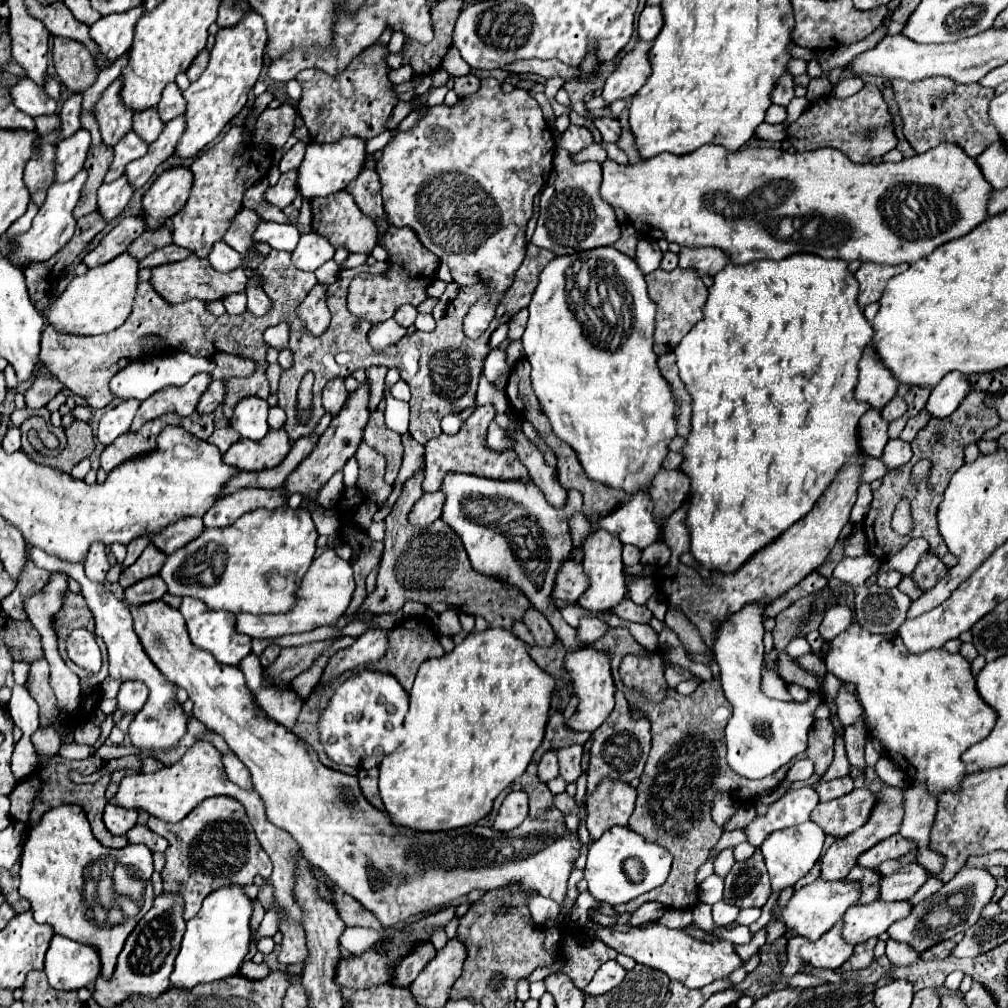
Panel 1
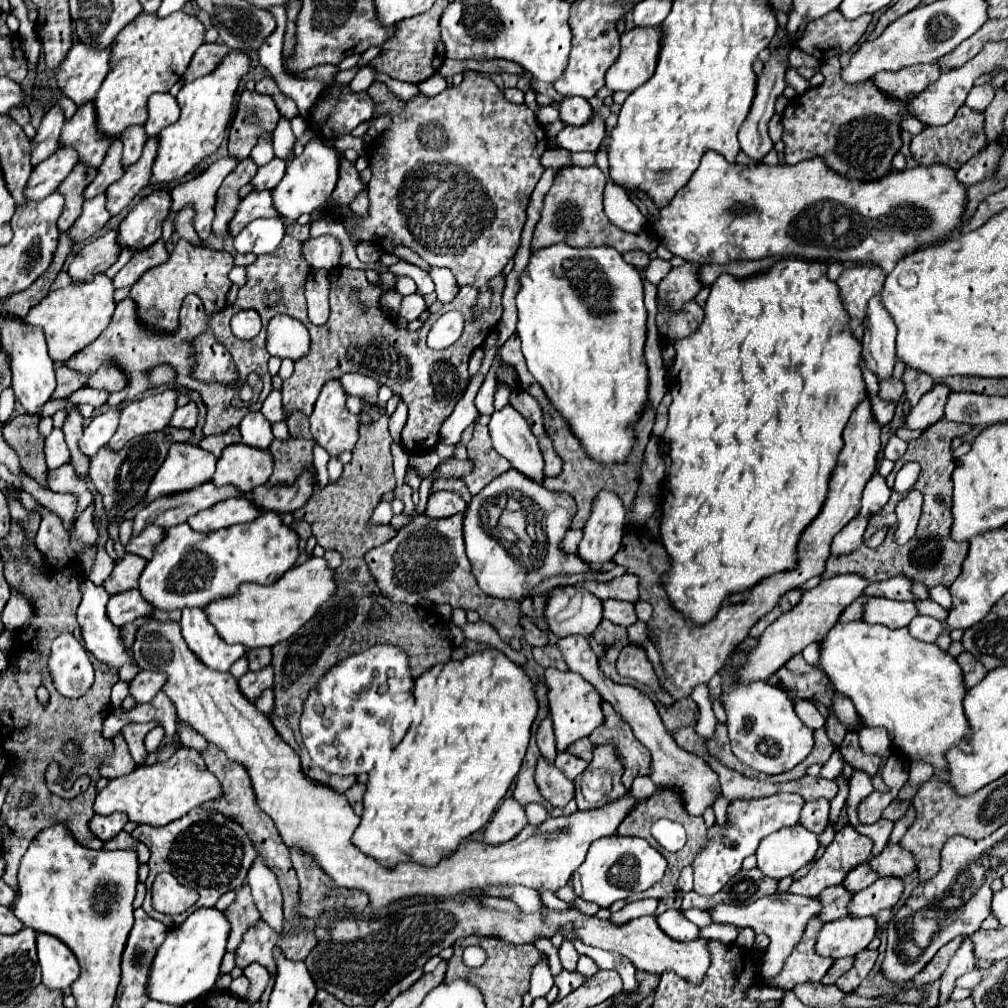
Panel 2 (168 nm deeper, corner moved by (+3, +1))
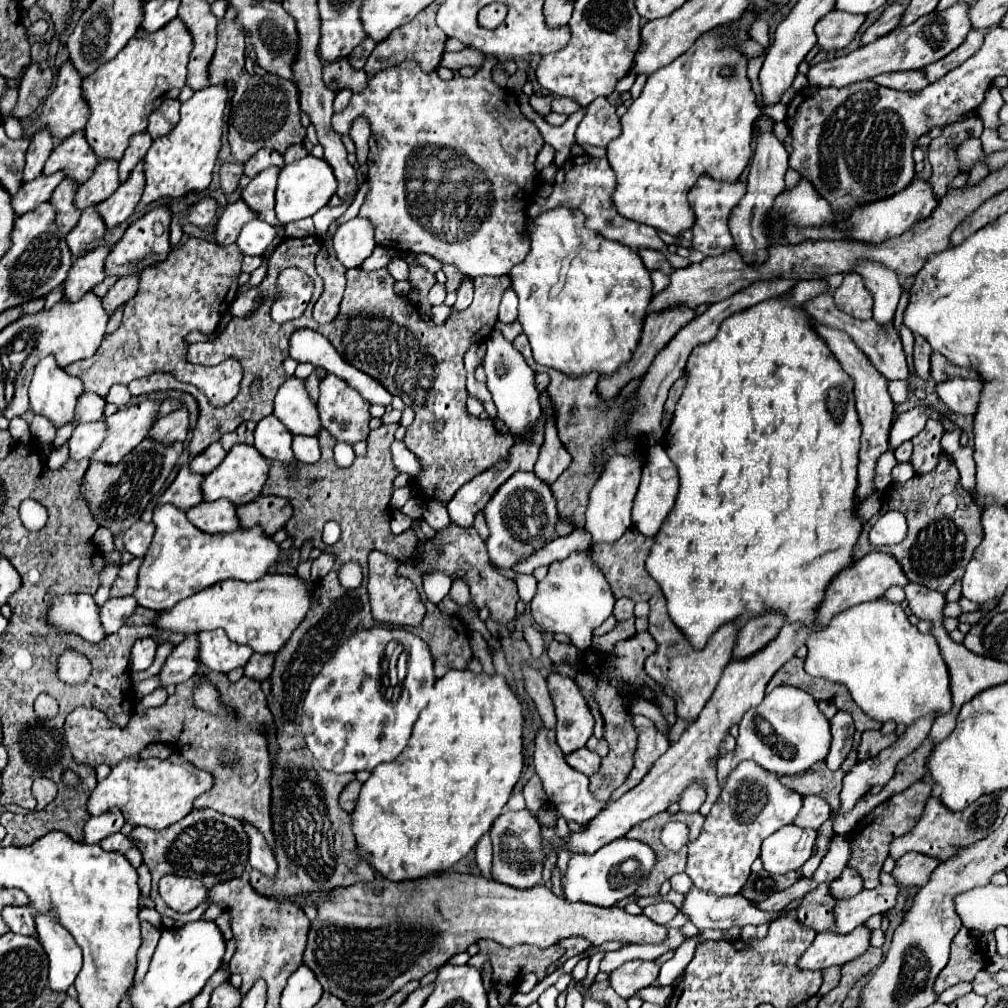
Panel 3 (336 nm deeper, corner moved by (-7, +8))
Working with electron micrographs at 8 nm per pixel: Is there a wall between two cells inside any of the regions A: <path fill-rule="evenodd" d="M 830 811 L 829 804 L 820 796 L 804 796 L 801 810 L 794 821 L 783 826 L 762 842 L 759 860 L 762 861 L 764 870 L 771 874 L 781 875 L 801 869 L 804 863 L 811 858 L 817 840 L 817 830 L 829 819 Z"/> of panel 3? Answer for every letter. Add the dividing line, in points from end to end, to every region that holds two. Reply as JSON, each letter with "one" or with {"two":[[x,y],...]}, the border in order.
{"A":{"two":[[790,823],[800,827],[812,827],[816,830]]}}

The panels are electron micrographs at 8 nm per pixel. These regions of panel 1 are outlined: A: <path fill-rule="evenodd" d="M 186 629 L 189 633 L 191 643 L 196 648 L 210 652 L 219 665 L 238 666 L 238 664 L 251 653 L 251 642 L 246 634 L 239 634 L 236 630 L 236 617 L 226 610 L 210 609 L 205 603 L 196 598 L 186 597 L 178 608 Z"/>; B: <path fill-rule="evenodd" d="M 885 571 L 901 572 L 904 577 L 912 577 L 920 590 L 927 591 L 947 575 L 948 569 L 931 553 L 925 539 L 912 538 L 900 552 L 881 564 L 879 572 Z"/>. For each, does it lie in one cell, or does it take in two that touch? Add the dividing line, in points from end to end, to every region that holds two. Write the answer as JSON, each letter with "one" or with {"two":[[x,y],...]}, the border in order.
{"A":"one","B":{"two":[[930,551],[917,562],[912,571],[912,576]]}}

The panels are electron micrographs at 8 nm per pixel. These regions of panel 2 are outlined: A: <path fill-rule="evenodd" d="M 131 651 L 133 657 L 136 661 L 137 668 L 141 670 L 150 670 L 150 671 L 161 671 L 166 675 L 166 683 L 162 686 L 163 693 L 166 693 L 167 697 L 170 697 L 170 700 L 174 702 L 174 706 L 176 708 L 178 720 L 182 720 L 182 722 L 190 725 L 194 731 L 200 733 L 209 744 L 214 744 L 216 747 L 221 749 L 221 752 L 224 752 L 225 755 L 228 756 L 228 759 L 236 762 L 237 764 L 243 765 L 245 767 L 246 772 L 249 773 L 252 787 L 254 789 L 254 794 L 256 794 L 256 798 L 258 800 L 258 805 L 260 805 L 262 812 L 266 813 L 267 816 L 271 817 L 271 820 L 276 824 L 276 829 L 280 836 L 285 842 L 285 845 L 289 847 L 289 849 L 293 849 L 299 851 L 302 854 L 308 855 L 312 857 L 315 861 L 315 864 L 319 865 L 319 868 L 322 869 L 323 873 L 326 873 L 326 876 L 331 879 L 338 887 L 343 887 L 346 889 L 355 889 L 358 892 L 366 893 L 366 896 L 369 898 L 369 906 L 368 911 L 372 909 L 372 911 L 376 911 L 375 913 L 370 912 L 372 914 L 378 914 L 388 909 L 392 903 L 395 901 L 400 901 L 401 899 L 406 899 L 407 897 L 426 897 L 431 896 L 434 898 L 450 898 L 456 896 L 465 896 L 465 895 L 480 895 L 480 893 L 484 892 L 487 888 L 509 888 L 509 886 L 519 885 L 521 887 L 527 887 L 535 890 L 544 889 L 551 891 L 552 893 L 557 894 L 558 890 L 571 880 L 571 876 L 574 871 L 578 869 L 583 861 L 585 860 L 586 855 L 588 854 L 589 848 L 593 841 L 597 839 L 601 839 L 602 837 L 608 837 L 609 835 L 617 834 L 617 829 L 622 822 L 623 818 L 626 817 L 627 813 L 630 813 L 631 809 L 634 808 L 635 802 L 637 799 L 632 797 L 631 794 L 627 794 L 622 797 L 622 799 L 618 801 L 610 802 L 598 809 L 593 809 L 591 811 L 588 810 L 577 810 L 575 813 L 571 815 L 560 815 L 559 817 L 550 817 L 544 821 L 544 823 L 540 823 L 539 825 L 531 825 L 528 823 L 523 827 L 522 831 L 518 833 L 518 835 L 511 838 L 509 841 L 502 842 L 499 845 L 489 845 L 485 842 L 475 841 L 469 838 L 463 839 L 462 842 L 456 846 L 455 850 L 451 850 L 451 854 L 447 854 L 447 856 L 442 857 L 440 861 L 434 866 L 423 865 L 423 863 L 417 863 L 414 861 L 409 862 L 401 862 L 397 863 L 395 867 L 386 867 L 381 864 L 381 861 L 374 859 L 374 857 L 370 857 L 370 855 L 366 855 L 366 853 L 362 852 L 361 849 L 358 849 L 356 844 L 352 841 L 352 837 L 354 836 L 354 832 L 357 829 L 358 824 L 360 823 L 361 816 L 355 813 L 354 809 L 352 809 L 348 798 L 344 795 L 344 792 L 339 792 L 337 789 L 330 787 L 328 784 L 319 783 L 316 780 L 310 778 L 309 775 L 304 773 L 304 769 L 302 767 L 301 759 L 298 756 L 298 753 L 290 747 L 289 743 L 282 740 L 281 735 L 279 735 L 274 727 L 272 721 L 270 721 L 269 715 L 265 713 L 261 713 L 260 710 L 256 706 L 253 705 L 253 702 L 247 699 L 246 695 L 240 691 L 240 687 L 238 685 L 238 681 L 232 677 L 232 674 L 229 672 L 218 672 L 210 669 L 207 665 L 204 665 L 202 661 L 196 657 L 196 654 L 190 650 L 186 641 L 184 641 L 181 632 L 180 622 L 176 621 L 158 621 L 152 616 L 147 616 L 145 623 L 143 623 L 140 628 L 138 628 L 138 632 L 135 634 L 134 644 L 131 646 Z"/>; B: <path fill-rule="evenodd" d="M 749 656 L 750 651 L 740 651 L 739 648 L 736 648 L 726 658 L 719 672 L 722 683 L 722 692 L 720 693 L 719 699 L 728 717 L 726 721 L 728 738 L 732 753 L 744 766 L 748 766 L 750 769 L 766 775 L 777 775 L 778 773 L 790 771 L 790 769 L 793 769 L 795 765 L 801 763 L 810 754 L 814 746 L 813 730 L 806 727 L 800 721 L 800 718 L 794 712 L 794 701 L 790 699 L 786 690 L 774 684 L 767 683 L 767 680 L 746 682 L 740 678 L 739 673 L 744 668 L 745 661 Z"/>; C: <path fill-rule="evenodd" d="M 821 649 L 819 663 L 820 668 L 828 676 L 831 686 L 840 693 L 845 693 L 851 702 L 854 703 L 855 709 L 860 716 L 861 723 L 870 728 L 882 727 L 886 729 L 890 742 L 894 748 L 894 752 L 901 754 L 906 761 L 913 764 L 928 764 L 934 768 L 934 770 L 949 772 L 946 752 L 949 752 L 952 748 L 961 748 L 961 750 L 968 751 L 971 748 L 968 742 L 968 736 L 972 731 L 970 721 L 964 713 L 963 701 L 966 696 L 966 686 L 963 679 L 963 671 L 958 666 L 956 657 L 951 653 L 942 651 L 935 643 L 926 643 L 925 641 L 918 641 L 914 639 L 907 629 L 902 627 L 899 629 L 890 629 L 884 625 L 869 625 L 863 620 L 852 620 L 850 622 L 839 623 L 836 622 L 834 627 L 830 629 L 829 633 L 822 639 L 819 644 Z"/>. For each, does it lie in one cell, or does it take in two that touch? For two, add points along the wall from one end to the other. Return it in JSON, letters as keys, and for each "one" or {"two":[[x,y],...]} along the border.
{"A":"one","B":"one","C":"one"}

